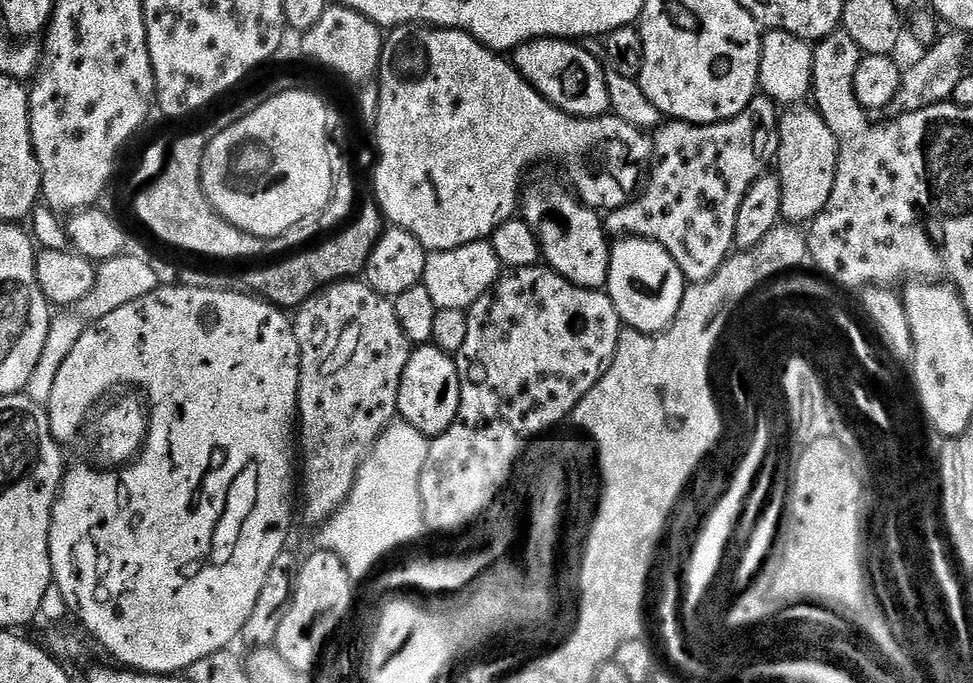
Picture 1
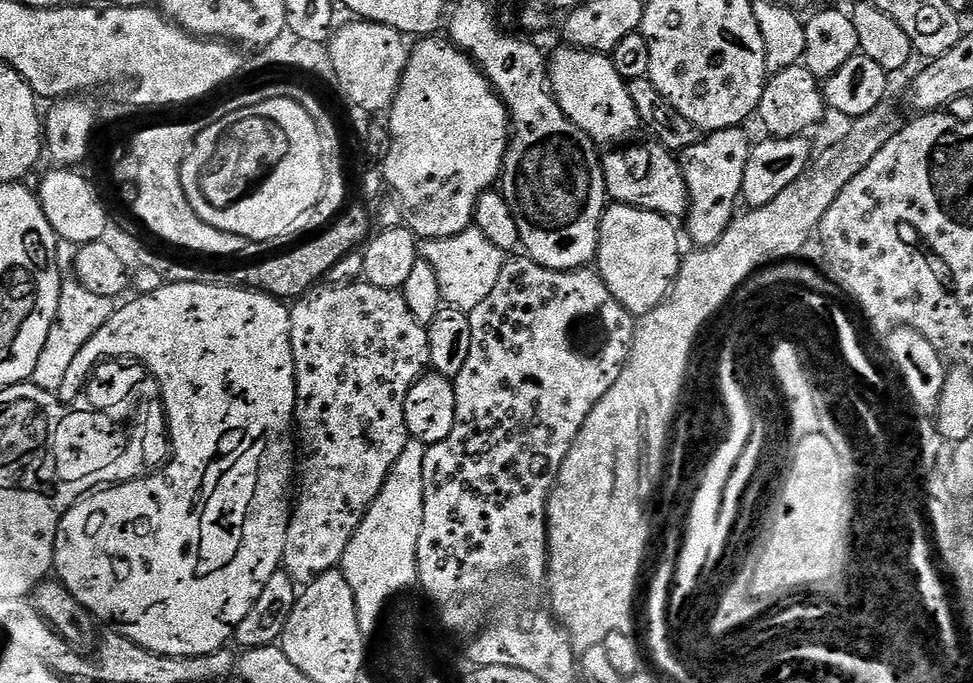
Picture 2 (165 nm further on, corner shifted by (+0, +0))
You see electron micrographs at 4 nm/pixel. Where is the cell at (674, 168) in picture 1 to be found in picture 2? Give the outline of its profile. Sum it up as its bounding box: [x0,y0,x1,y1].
[679,127,754,248]

